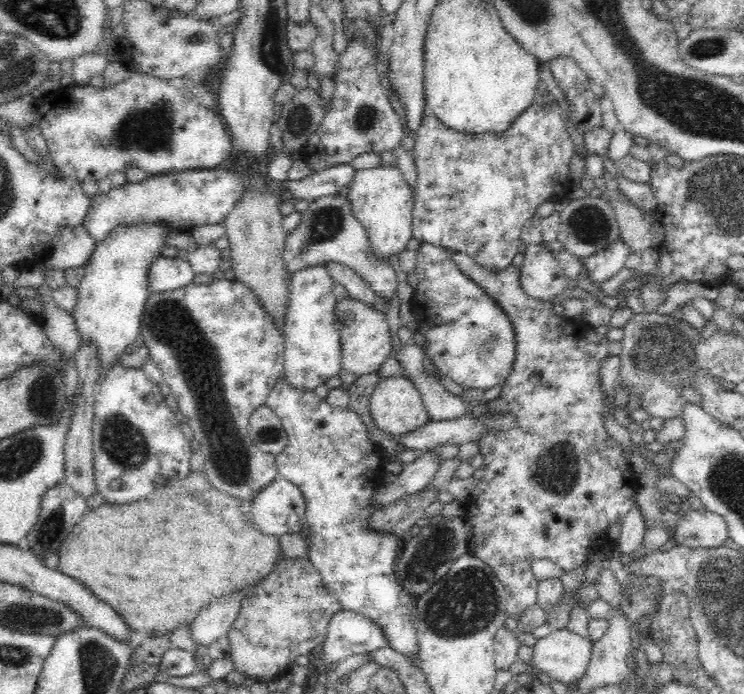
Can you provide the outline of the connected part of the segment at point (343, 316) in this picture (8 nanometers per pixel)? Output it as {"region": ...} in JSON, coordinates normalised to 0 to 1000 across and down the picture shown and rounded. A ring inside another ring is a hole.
{"region":[[[470,427],[454,435],[450,445],[450,471],[457,481],[458,530],[470,539],[492,540],[508,533],[527,513],[524,470],[516,451]]]}

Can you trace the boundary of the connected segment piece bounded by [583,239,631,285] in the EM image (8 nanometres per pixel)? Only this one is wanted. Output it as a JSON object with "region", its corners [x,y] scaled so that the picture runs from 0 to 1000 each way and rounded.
{"region":[[[835,344],[828,346],[817,357],[804,360],[796,369],[786,370],[785,392],[790,395],[790,402],[796,408],[801,411],[815,408],[840,385],[839,378],[847,365],[847,357]]]}

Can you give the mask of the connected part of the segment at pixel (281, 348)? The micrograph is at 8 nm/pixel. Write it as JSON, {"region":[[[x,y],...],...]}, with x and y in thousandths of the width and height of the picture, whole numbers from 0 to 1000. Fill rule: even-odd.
{"region":[[[281,402],[274,403],[272,409],[253,409],[250,414],[227,419],[227,421],[202,421],[199,427],[194,454],[190,465],[191,488],[194,497],[202,504],[202,514],[215,530],[218,537],[218,548],[228,558],[228,568],[233,568],[238,576],[241,599],[243,610],[251,610],[259,620],[259,631],[267,637],[267,648],[276,657],[276,673],[273,682],[278,686],[280,695],[294,707],[302,709],[310,718],[317,716],[325,720],[339,722],[341,715],[360,700],[366,692],[374,689],[374,679],[371,677],[370,656],[352,651],[340,638],[335,627],[335,602],[344,592],[344,588],[356,584],[356,576],[366,562],[367,553],[379,543],[380,524],[383,520],[383,494],[380,478],[368,468],[366,454],[355,445],[355,439],[349,437],[349,431],[341,427],[339,421],[315,403]]]}

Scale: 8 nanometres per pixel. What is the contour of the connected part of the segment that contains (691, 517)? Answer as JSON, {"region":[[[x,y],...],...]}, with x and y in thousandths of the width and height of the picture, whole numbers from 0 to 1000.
{"region":[[[945,733],[915,735],[915,746],[899,782],[934,791],[970,787],[978,775],[978,754],[966,741]]]}

